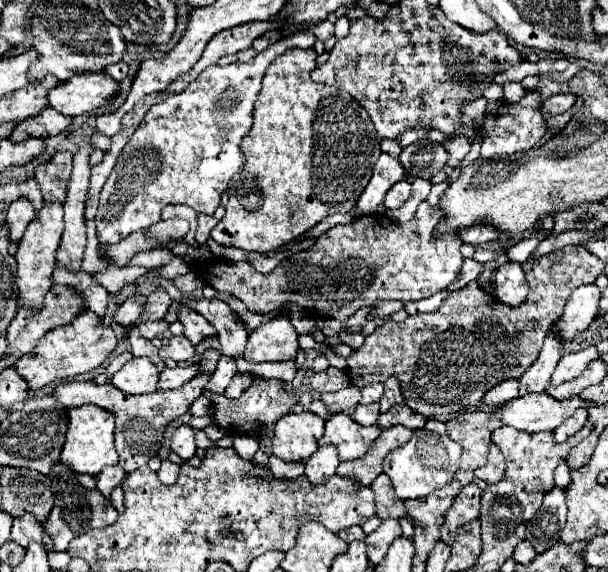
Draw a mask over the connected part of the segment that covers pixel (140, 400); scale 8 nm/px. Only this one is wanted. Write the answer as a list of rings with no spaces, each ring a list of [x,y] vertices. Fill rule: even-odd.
[[[207,350],[203,356],[207,360],[201,360],[197,364],[199,368],[203,368],[199,378],[193,378],[191,382],[187,382],[185,386],[175,388],[175,390],[159,390],[159,392],[151,392],[151,394],[133,394],[131,396],[131,394],[121,392],[113,384],[99,386],[95,382],[71,380],[71,382],[63,382],[61,386],[57,386],[53,396],[57,396],[57,400],[65,408],[95,404],[95,406],[101,406],[103,410],[109,410],[111,414],[115,414],[115,448],[119,454],[119,466],[125,472],[131,472],[141,466],[147,466],[147,462],[159,454],[159,448],[163,442],[163,432],[165,432],[167,424],[179,416],[183,416],[189,410],[191,402],[203,394],[203,386],[209,382],[213,368],[217,368],[219,356],[221,354],[217,350]]]

